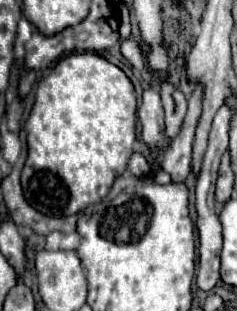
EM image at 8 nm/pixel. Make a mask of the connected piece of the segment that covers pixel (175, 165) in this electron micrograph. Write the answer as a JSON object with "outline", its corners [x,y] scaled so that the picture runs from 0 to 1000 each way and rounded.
{"outline":[[[827,270],[810,309],[793,322],[793,360],[751,437],[717,457],[700,489],[684,495],[684,547],[700,547],[734,585],[776,585],[802,527],[810,527],[810,463],[819,463],[819,418],[852,367],[852,302],[861,277]]]}

